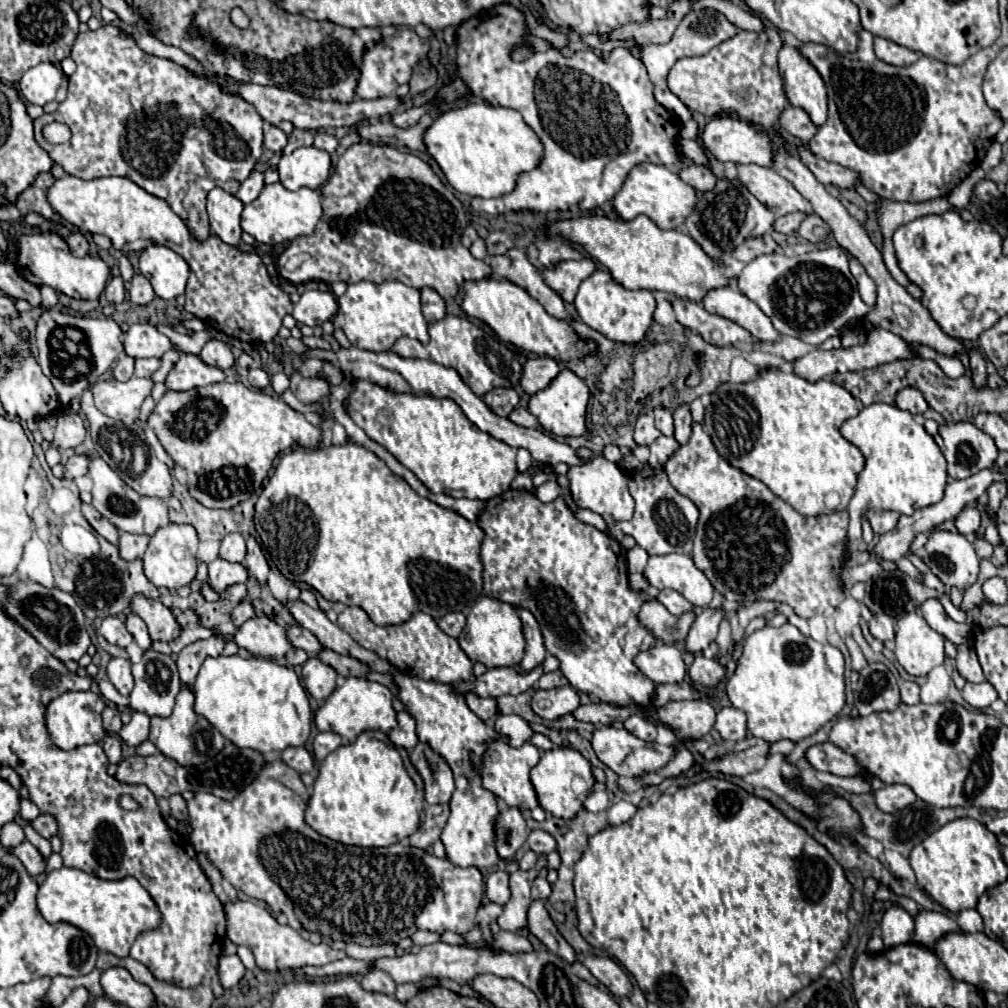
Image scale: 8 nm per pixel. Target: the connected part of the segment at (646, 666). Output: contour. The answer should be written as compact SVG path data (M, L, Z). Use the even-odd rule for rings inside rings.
M662 642L648 652L640 652L636 656L636 666L656 684L684 682L686 678L686 664L682 652L676 646Z

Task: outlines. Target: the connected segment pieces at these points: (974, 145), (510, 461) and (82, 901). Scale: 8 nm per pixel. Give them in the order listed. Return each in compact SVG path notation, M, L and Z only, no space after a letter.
M860 32L860 46L854 54L838 54L822 44L802 44L800 52L814 64L828 88L828 120L818 134L808 142L814 156L856 170L862 184L882 198L896 202L926 202L938 196L948 196L976 168L980 154L986 154L994 134L1004 120L988 108L982 96L982 78L990 60L996 56L992 48L982 48L964 64L944 64L922 56L918 62L898 68L884 64L872 50L872 34Z
M356 380L356 390L348 396L348 400L350 400L350 418L372 438L372 440L376 440L378 444L382 444L382 446L386 446L406 468L410 468L434 494L440 494L440 492L444 492L444 494L448 494L448 496L454 496L454 498L478 498L478 500L490 500L490 498L494 498L494 496L498 496L498 494L502 494L502 492L506 492L508 488L510 488L510 482L516 478L516 474L518 474L518 470L516 470L516 450L512 448L512 446L508 446L508 444L504 444L502 440L496 440L496 438L492 438L490 434L486 434L486 432L482 432L482 430L478 430L476 428L476 424L472 424L466 416L464 416L464 412L458 408L458 404L454 402L454 400L448 400L448 398L434 398L434 396L412 396L412 394L392 394L390 390L386 390L386 388L380 388L378 384L372 384L372 382L366 382L366 380Z
M58 868L48 874L38 890L38 910L46 922L68 922L88 932L102 952L126 958L138 934L160 926L160 912L148 890L132 876L122 880L102 880L78 868Z

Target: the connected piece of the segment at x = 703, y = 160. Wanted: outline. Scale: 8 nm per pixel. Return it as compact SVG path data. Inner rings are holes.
M678 140L678 146L680 146L682 154L688 156L690 160L694 160L696 164L702 164L702 166L710 164L710 160L706 156L706 150L700 146L700 142L696 142L696 140Z

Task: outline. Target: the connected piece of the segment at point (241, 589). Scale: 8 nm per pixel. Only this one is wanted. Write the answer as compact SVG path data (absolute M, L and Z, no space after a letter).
M234 584L230 588L226 588L224 592L224 598L228 598L232 604L238 604L246 598L246 586L244 584Z

